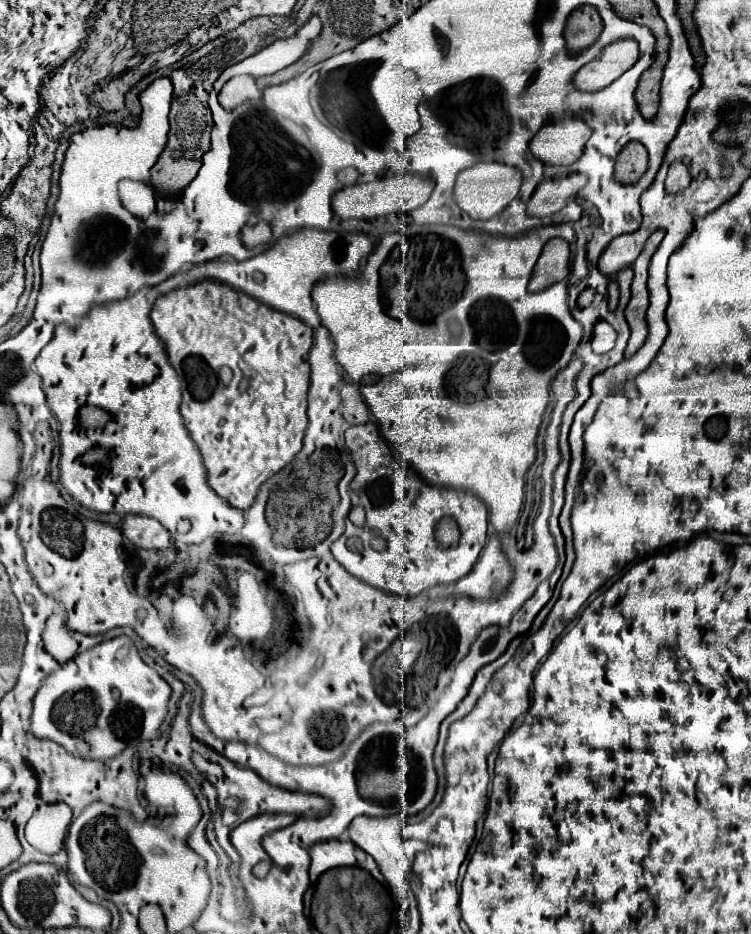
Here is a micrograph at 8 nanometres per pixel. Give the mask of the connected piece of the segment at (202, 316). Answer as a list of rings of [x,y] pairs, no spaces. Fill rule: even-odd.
[[[198,282],[168,292],[156,300],[150,318],[156,334],[166,342],[170,364],[182,380],[180,414],[192,440],[200,448],[210,488],[230,506],[240,510],[250,508],[262,482],[292,462],[302,448],[308,426],[306,392],[310,380],[308,350],[312,348],[312,328],[220,282]],[[222,366],[232,370],[228,384],[218,376]]]

